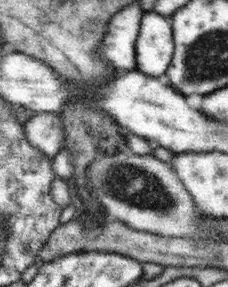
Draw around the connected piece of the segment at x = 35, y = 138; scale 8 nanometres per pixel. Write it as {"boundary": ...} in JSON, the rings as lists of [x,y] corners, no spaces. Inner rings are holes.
{"boundary":[[[39,112],[24,124],[26,137],[35,149],[55,158],[64,149],[67,127],[63,115],[57,112]]]}

